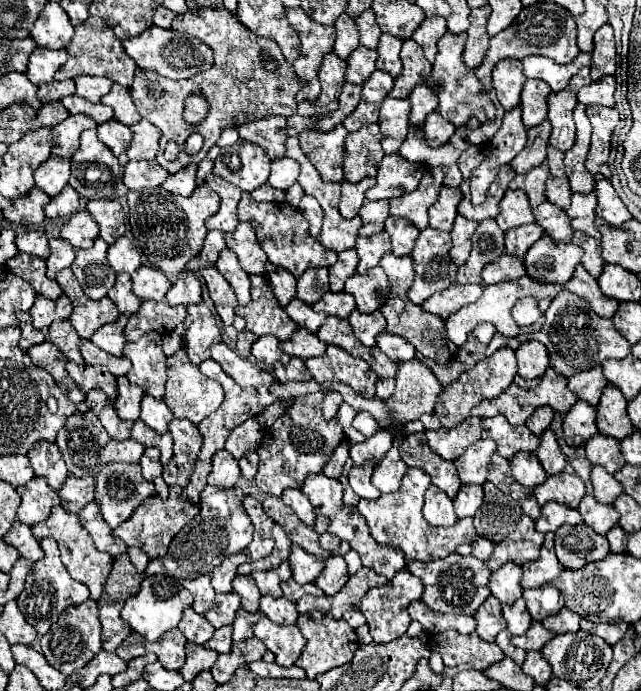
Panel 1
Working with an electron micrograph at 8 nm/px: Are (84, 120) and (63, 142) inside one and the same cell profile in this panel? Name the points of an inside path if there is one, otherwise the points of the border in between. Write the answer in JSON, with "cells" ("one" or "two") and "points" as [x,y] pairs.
{"cells":"one","points":[[71,129]]}

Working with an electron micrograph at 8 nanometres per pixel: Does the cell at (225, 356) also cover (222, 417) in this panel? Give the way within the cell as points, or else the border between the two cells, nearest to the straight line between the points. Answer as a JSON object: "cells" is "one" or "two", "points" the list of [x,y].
{"cells":"two","points":[[211,358],[217,361],[222,366],[222,369],[242,387],[270,387],[272,383],[275,383],[275,380]]}

